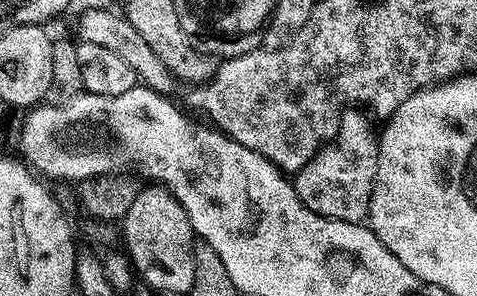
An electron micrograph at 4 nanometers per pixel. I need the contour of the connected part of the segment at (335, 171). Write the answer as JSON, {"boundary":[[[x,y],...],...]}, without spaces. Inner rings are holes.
{"boundary":[[[365,118],[340,121],[335,138],[294,174],[293,184],[301,203],[309,207],[309,211],[334,221],[348,221],[354,225],[366,222],[371,211],[378,154],[379,138]]]}

